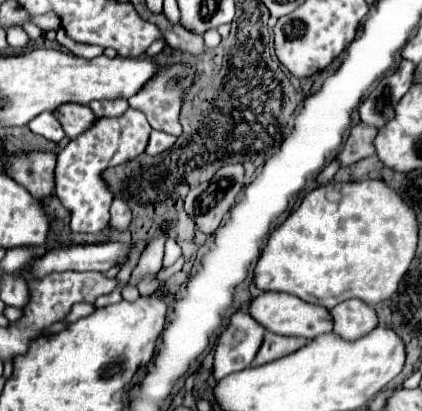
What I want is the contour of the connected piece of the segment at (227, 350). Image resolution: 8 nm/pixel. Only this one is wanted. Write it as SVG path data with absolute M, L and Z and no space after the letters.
M236 311L216 345L214 377L224 379L230 373L246 369L262 345L264 331L266 329L246 311Z

